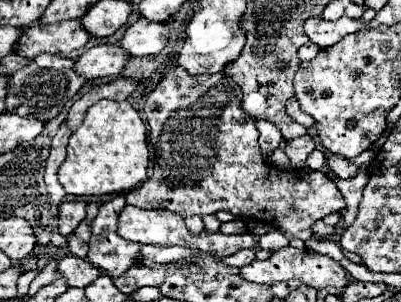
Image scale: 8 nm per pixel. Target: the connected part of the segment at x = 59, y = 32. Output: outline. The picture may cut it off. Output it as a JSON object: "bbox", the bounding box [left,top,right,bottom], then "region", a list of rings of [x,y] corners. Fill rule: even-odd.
{"bbox":[16,20,90,58],"region":[[[64,20],[42,26],[30,24],[24,28],[24,34],[16,44],[16,52],[26,58],[36,58],[42,52],[68,56],[70,52],[84,48],[90,38],[90,32],[86,32],[78,20]]]}

